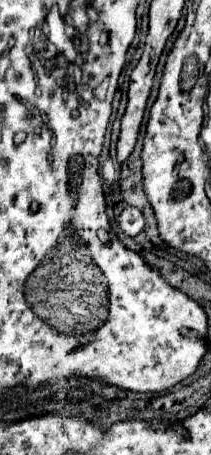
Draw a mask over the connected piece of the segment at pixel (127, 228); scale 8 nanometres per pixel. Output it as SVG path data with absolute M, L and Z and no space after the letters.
M127 206L121 212L121 216L119 216L119 228L121 228L123 234L127 234L127 236L133 238L133 236L137 236L143 230L143 226L145 226L145 218L143 218L143 214L141 214L139 208Z

